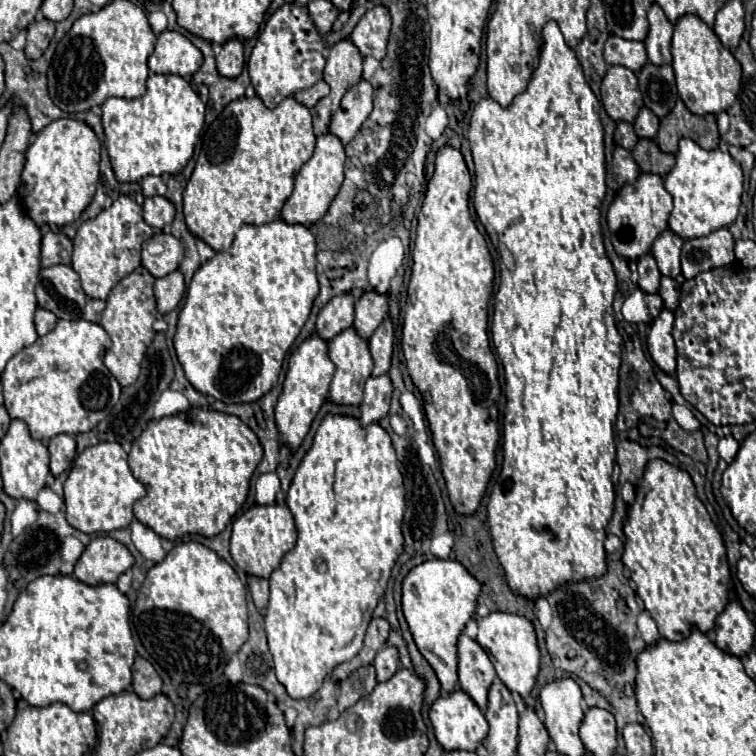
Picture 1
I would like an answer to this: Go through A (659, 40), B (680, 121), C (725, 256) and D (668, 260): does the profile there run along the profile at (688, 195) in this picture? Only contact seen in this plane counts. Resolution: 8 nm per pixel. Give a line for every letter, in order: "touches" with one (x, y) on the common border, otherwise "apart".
A: apart
B: touches (695, 142)
C: touches (706, 234)
D: touches (676, 233)

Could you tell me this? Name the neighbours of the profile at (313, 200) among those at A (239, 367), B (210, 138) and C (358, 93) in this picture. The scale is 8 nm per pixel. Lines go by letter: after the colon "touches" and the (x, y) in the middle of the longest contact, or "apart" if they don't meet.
A: touches (294, 223)
B: touches (297, 174)
C: touches (338, 137)

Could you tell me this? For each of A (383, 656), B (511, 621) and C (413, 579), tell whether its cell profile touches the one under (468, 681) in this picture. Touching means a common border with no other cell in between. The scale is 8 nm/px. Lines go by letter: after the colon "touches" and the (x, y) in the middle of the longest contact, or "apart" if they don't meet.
A: apart
B: touches (487, 656)
C: touches (457, 659)

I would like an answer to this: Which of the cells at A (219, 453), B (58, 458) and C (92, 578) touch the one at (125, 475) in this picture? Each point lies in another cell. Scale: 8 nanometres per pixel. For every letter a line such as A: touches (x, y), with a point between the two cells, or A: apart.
A: touches (139, 482)
B: touches (72, 463)
C: touches (100, 533)

